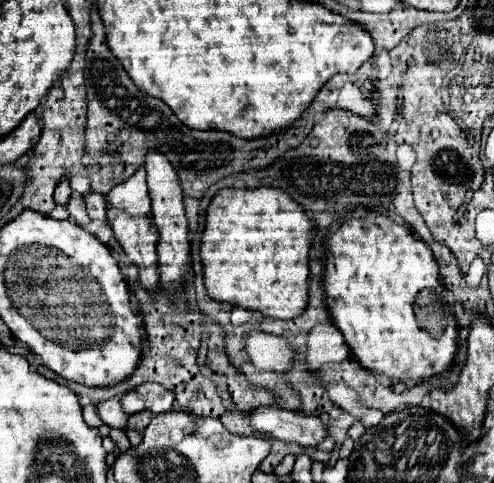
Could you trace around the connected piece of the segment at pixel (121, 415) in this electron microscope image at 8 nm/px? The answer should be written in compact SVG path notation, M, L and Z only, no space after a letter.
M106 400L104 404L98 406L98 414L102 418L104 424L108 424L110 428L118 428L118 430L124 430L128 424L128 416L126 412L122 412L122 404L120 400Z

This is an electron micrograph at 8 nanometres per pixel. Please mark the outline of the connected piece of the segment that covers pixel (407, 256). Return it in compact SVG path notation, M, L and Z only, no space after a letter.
M370 212L366 218L350 218L338 228L338 254L326 252L324 288L332 322L342 332L354 358L370 372L386 374L392 382L426 380L446 372L458 352L458 324L444 298L438 264L432 250L408 228L394 224L388 216Z

